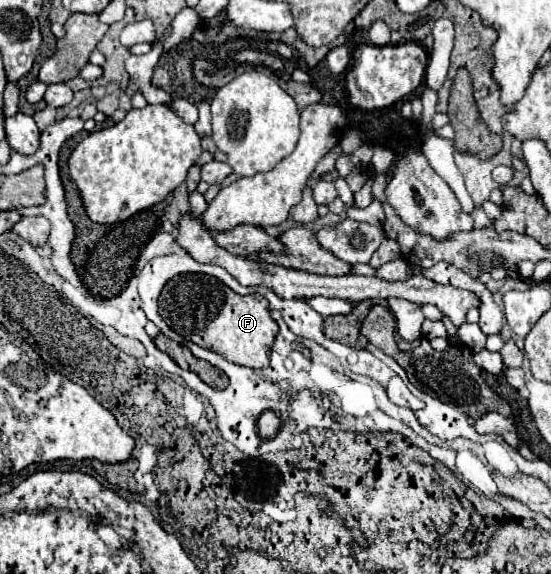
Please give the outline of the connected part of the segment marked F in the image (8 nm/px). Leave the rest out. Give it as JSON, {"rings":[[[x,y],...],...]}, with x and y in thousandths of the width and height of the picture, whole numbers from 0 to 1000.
{"rings":[[[334,476],[312,483],[298,497],[287,531],[305,570],[338,594],[381,608],[425,636],[457,643],[486,639],[490,605],[505,580],[505,566],[490,552],[486,524],[475,514],[432,514],[392,483]]]}

